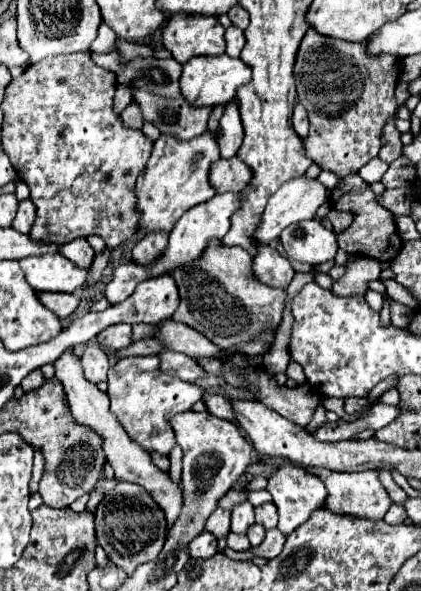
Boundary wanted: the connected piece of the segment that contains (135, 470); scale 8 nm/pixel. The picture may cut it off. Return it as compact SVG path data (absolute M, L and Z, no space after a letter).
M63 353L55 363L55 377L57 381L63 383L65 393L69 395L69 403L71 403L71 411L73 411L73 419L75 423L93 429L97 435L101 435L103 441L103 451L107 461L113 465L115 469L115 477L119 481L129 481L129 483L137 483L141 487L145 487L149 491L149 495L157 501L157 505L165 511L165 521L167 521L167 531L173 527L173 523L177 521L179 513L181 513L181 491L177 489L177 485L171 481L171 477L161 471L159 467L153 465L149 453L143 447L137 447L137 443L133 443L129 439L129 435L125 433L125 429L117 423L117 417L113 417L113 413L109 411L109 397L107 393L99 391L95 383L89 383L83 377L83 369L81 369L81 361L71 355L71 353Z

